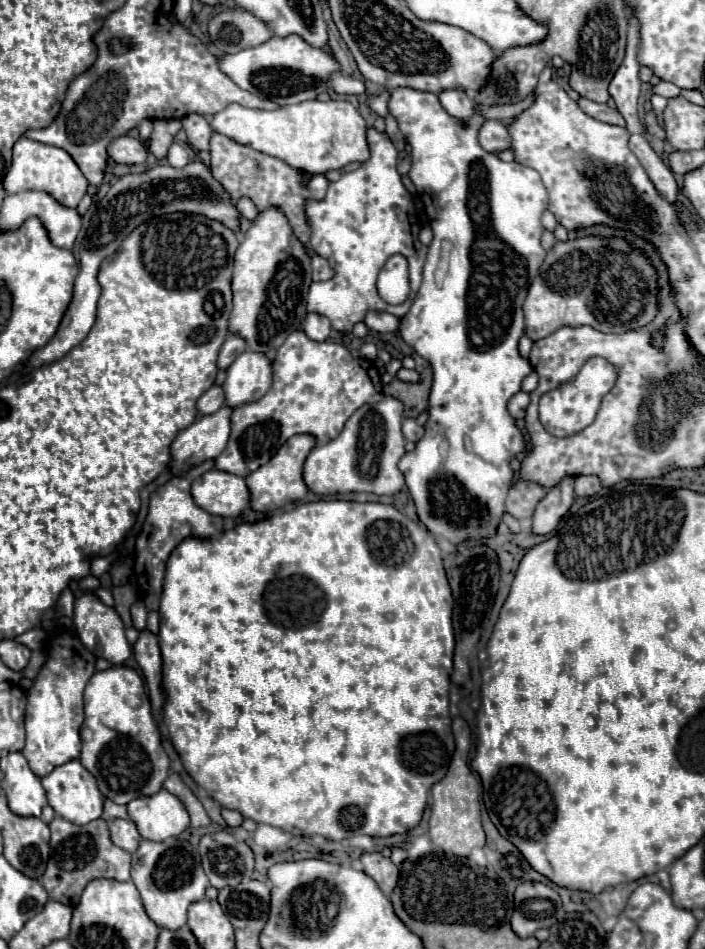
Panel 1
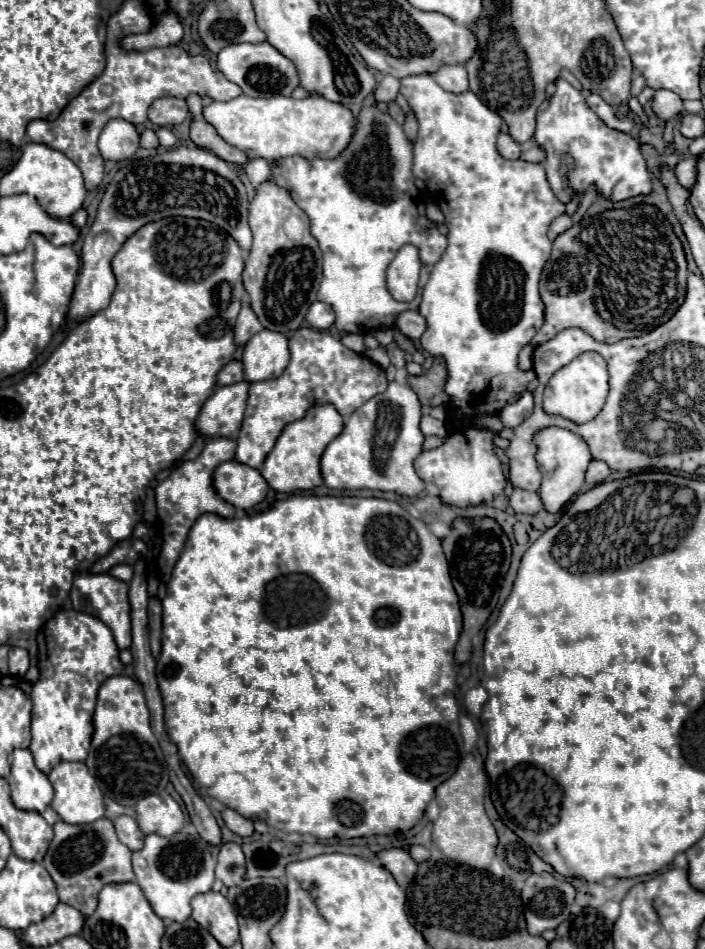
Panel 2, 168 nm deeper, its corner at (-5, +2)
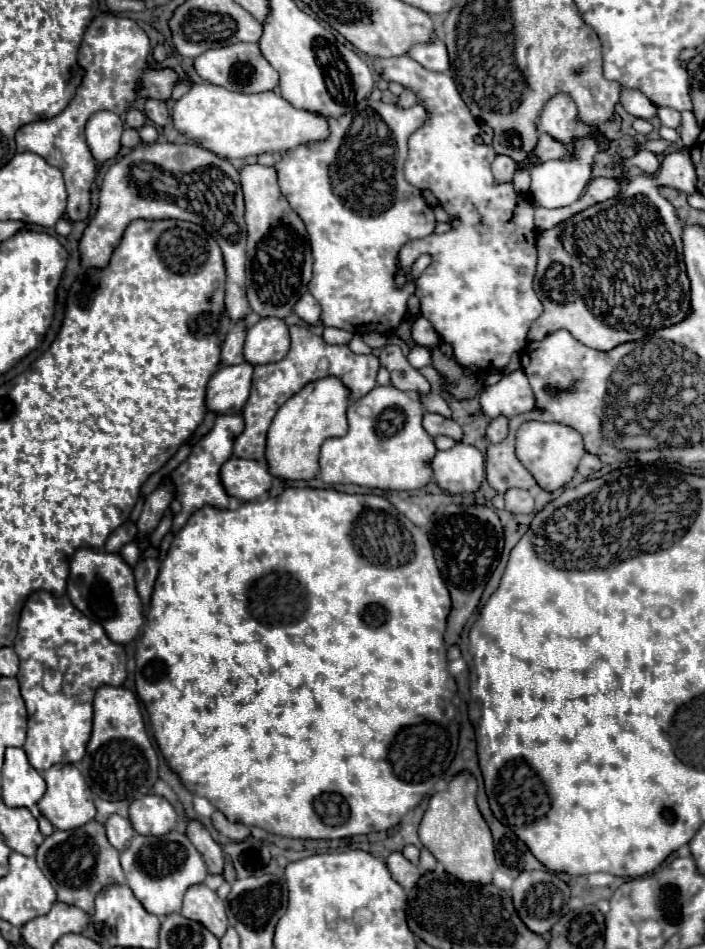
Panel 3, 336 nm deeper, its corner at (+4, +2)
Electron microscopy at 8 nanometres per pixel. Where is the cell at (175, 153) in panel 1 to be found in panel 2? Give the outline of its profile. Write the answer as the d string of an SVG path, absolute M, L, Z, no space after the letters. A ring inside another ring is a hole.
M168 127L156 129L156 135L158 135L158 141L160 141L160 149L172 149L172 147L178 143L176 135L174 135L172 129L168 129Z

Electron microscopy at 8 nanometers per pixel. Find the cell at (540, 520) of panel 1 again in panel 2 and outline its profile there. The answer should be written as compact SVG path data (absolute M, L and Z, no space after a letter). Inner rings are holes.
M544 427L536 431L534 435L534 445L536 445L536 463L542 473L542 487L540 487L540 497L546 507L546 511L556 513L560 511L572 495L576 495L584 483L584 471L588 463L592 461L590 449L580 439L580 435L562 429L562 427Z

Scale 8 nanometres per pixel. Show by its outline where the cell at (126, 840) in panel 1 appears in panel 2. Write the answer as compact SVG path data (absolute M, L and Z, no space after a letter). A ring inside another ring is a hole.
M122 815L114 821L114 827L116 827L116 833L118 833L118 839L132 851L138 851L142 845L144 845L144 835L142 831L138 829L138 823L134 817L128 817L128 815Z

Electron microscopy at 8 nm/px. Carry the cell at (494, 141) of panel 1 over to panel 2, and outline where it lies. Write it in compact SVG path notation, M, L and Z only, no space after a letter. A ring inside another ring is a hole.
M500 133L500 137L498 137L498 151L500 151L500 155L504 159L512 159L514 161L514 159L520 159L522 147L516 145L508 133Z

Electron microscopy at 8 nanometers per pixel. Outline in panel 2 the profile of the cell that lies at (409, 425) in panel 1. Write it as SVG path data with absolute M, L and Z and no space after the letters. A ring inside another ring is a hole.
M424 415L424 417L422 417L420 429L422 429L422 433L424 433L426 437L428 437L428 435L446 437L446 423L440 421L440 419L434 419L432 415Z

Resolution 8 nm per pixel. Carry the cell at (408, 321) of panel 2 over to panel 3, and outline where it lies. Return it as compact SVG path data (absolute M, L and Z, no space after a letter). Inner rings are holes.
M425 317L415 319L415 323L411 327L411 337L417 345L423 345L423 347L435 347L439 343L439 337L435 335L431 323Z

